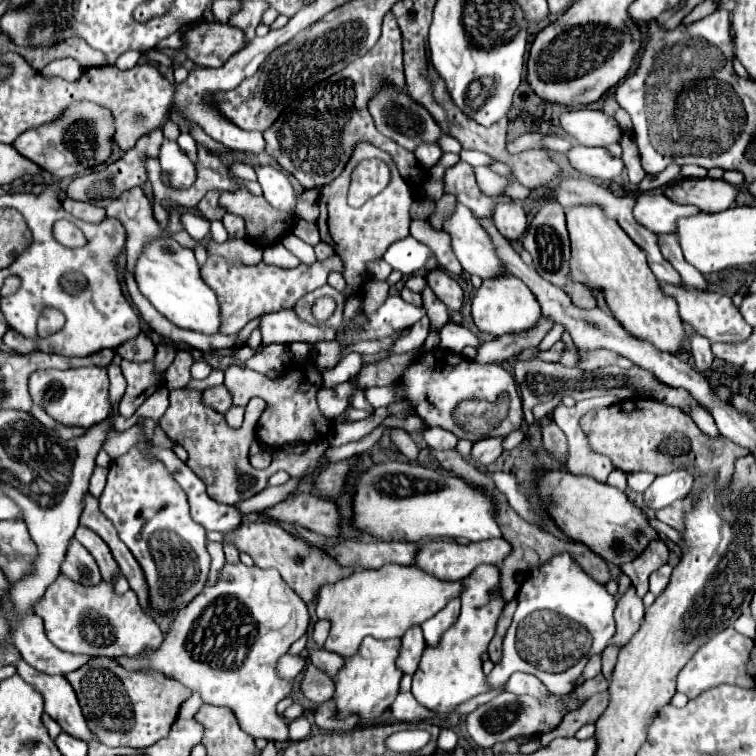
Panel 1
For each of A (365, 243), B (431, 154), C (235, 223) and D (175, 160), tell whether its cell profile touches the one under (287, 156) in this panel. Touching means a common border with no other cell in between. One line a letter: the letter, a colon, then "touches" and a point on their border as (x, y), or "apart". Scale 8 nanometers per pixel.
A: touches (382, 151)
B: touches (416, 158)
C: apart
D: apart

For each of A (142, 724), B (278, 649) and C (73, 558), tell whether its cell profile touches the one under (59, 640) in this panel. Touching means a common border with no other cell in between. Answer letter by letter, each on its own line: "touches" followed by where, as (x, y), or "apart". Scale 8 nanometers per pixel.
A: touches (103, 656)
B: touches (128, 655)
C: touches (79, 582)

